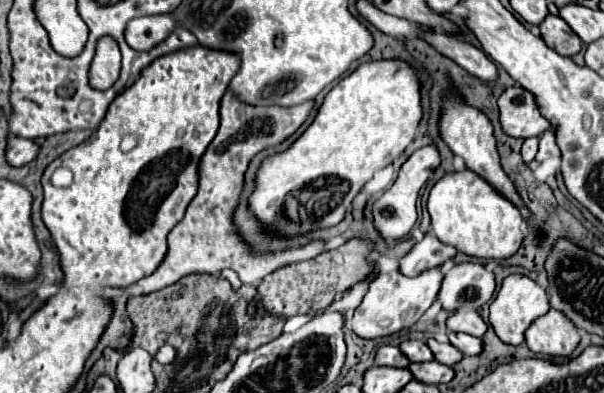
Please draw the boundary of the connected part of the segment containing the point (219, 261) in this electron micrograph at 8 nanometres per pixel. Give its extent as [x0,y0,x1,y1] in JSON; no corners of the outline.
[138,91,324,293]

